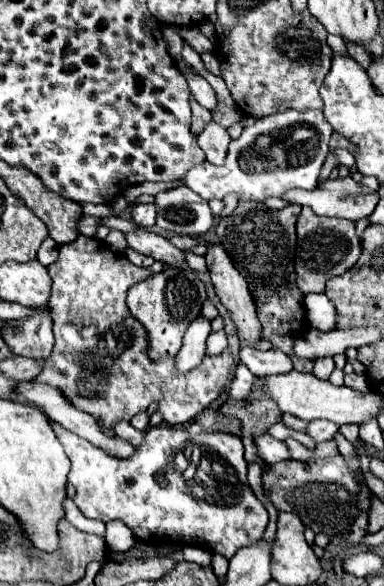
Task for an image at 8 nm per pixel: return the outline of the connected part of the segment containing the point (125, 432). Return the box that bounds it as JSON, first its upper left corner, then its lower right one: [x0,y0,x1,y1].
[113,420,143,446]

